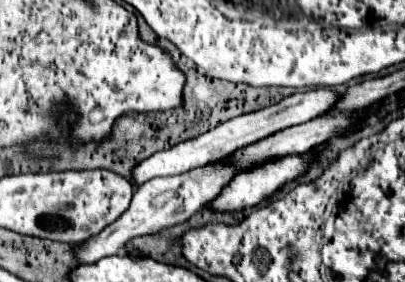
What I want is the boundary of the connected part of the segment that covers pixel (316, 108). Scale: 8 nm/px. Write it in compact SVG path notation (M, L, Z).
M317 89L317 91L307 91L307 93L297 93L297 95L291 95L291 97L285 97L283 101L271 105L271 107L265 107L265 109L259 109L259 111L253 111L253 113L247 113L247 115L239 115L235 119L229 119L225 123L221 123L219 127L195 137L195 139L187 139L187 141L181 141L169 149L163 149L163 151L157 151L155 155L143 159L135 169L131 169L131 181L135 185L141 185L141 183L147 183L149 179L153 177L171 177L171 175L179 175L179 173L187 173L195 167L203 167L207 163L213 163L213 161L219 161L227 155L231 155L235 149L241 149L245 145L251 145L259 139L265 139L281 129L287 129L291 125L299 125L299 123L305 123L305 121L311 121L315 119L317 115L323 115L333 103L335 99L339 97L339 91L331 91L331 89Z

